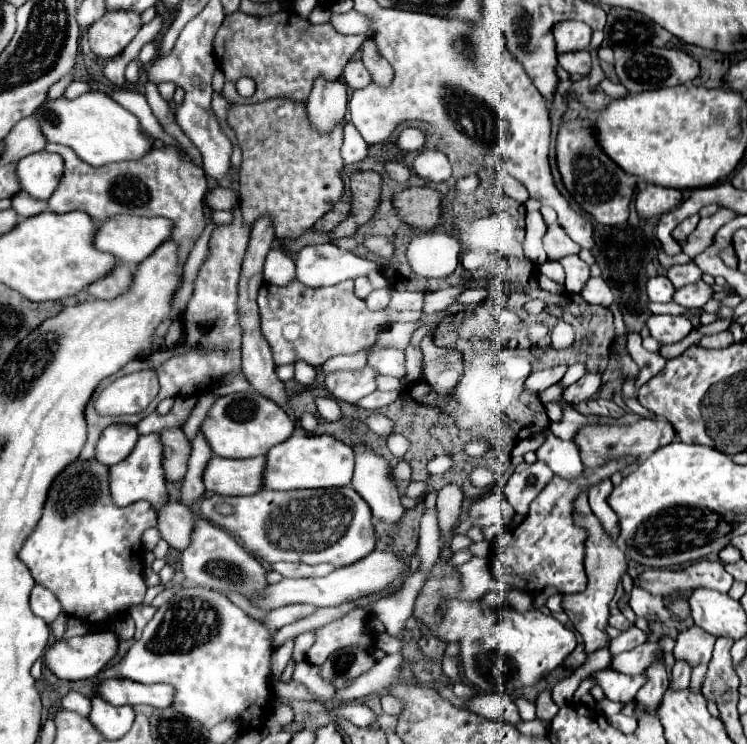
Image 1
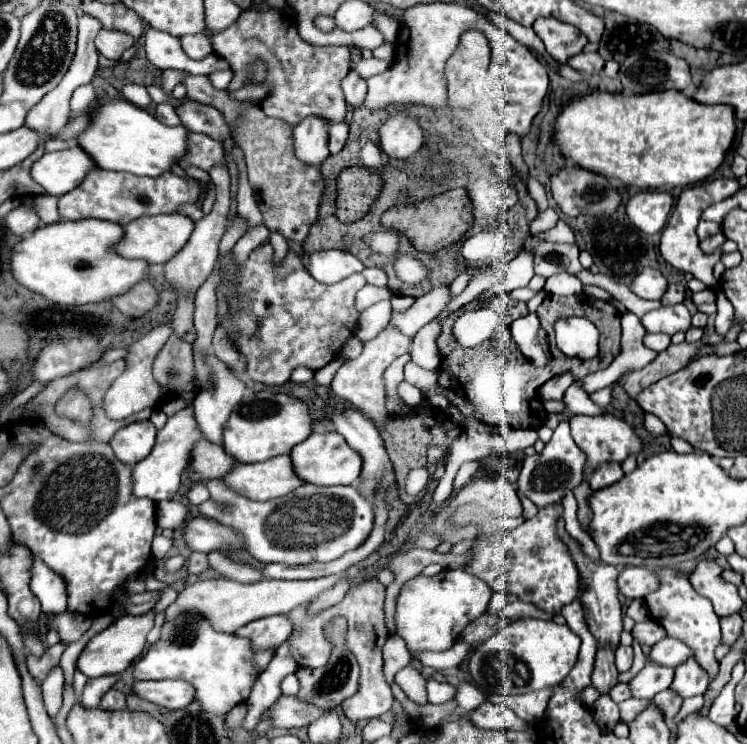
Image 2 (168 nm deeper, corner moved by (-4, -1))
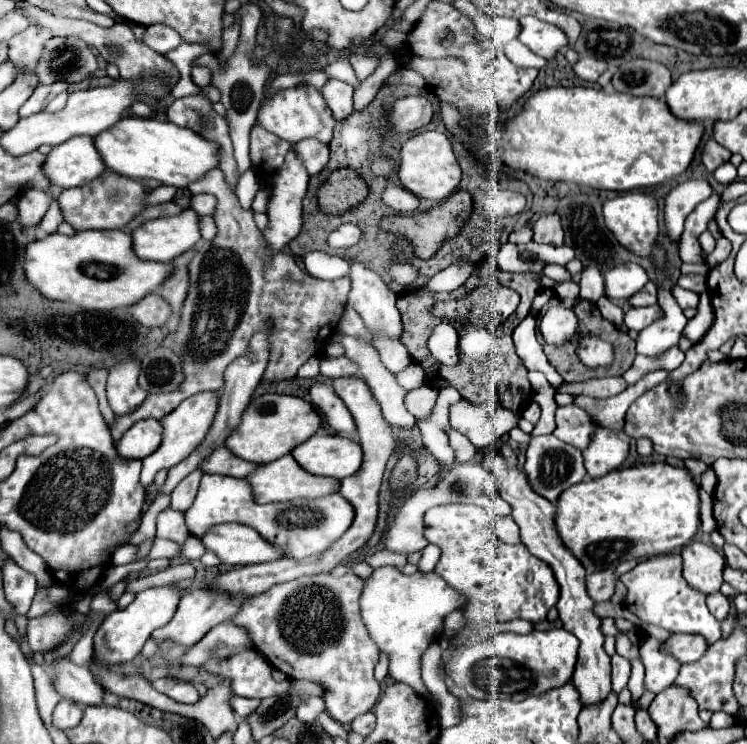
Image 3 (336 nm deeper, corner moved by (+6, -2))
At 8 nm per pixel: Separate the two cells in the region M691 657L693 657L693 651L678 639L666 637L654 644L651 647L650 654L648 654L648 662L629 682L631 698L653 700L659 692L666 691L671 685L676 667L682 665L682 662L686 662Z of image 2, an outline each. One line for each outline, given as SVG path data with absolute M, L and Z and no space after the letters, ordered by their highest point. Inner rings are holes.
M666 637L651 647L648 661L659 663L660 666L676 669L682 662L693 657L693 651L684 642Z
M646 662L644 668L629 682L631 698L653 700L659 692L666 691L673 682L675 669Z

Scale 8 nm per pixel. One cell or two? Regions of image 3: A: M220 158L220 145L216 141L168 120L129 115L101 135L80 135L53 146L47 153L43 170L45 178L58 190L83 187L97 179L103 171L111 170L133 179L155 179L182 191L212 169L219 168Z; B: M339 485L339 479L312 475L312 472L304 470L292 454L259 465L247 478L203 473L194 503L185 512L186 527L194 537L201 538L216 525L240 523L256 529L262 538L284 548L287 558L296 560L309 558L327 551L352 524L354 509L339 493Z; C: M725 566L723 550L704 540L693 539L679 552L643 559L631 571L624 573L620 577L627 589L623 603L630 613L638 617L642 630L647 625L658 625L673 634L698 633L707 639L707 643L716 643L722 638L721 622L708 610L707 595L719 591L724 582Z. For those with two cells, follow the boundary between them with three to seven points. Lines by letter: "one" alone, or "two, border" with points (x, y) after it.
A: two, border (95, 137), (95, 147), (107, 169)
B: two, border (247, 478), (254, 500), (260, 503), (292, 500), (294, 498), (317, 498), (338, 492)
C: two, border (679, 552), (682, 559), (681, 575), (690, 585), (699, 589), (706, 596)

